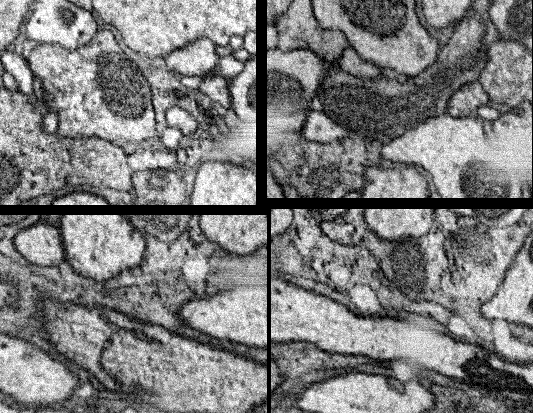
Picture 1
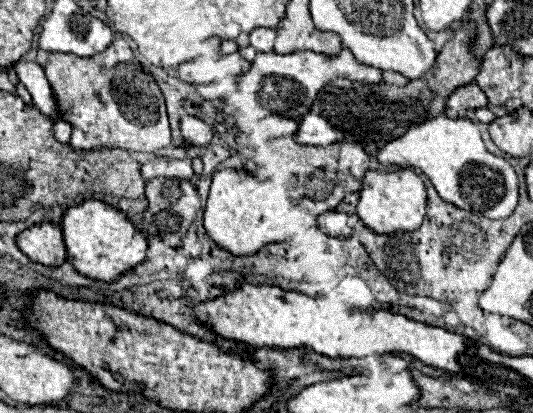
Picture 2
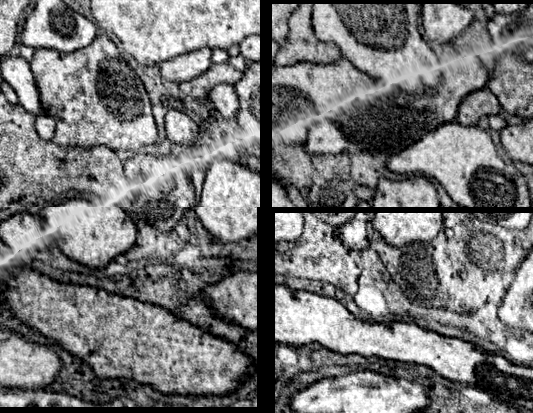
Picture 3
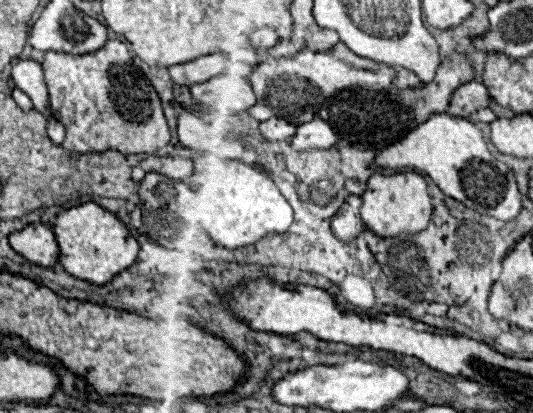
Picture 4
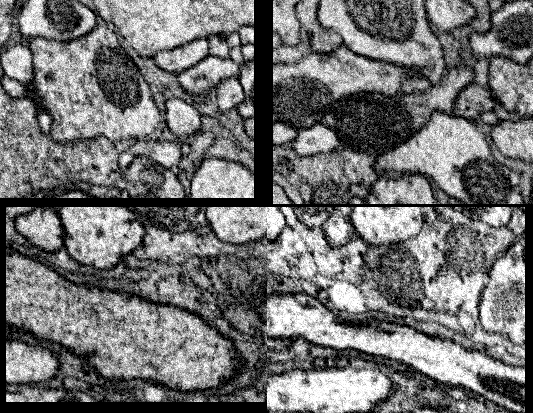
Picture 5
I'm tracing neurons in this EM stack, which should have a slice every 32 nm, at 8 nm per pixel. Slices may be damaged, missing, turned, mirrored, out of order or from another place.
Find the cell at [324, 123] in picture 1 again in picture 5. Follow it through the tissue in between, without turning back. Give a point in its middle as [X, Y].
[319, 139]

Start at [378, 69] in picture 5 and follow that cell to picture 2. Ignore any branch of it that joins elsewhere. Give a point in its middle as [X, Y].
[282, 84]

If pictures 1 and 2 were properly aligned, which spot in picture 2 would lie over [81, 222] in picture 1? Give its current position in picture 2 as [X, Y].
[84, 221]

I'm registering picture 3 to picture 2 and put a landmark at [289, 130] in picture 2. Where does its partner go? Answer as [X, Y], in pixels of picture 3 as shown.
[301, 135]

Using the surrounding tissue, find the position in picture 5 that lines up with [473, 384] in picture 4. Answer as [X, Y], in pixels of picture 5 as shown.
[464, 390]

